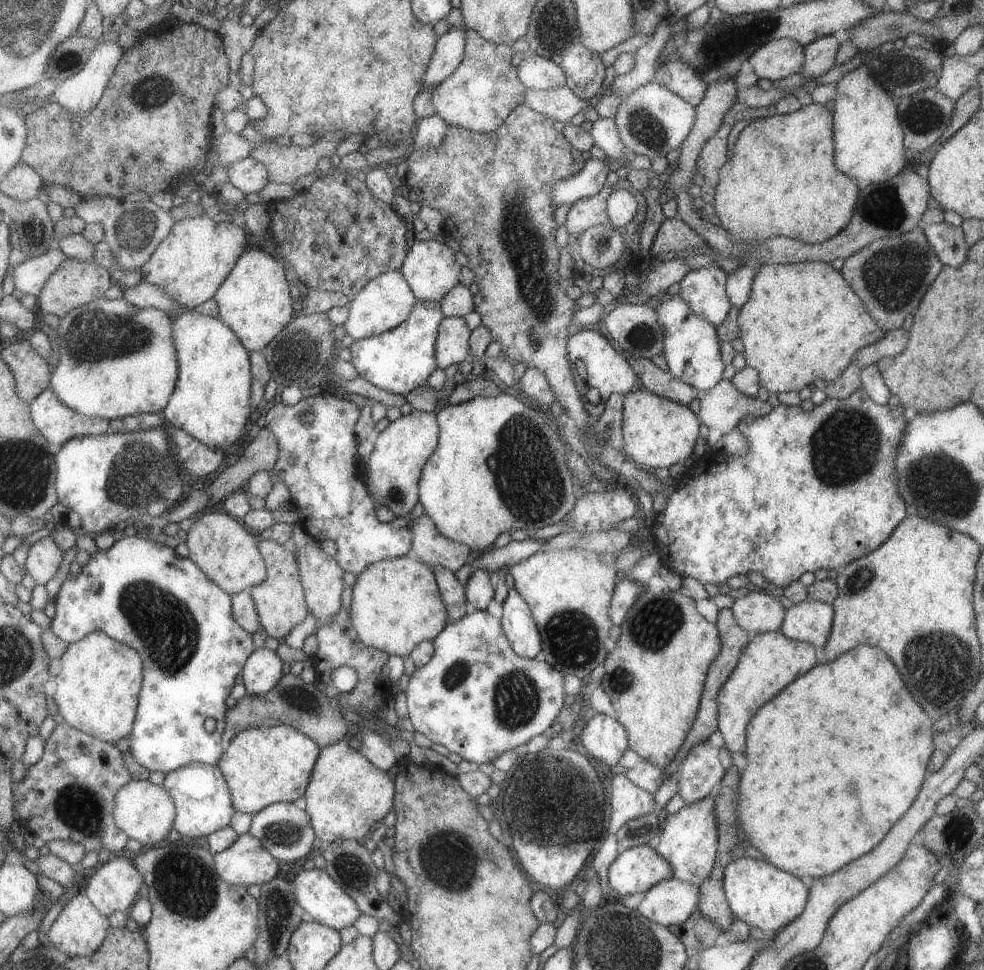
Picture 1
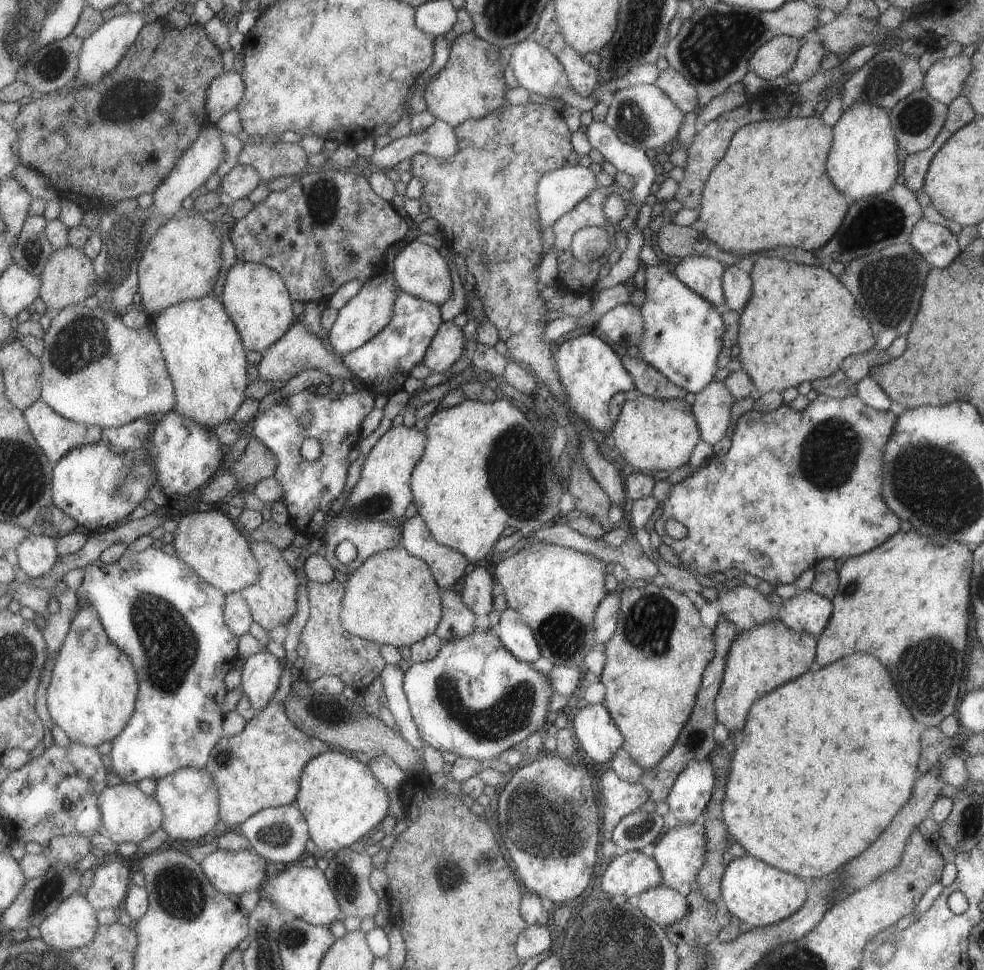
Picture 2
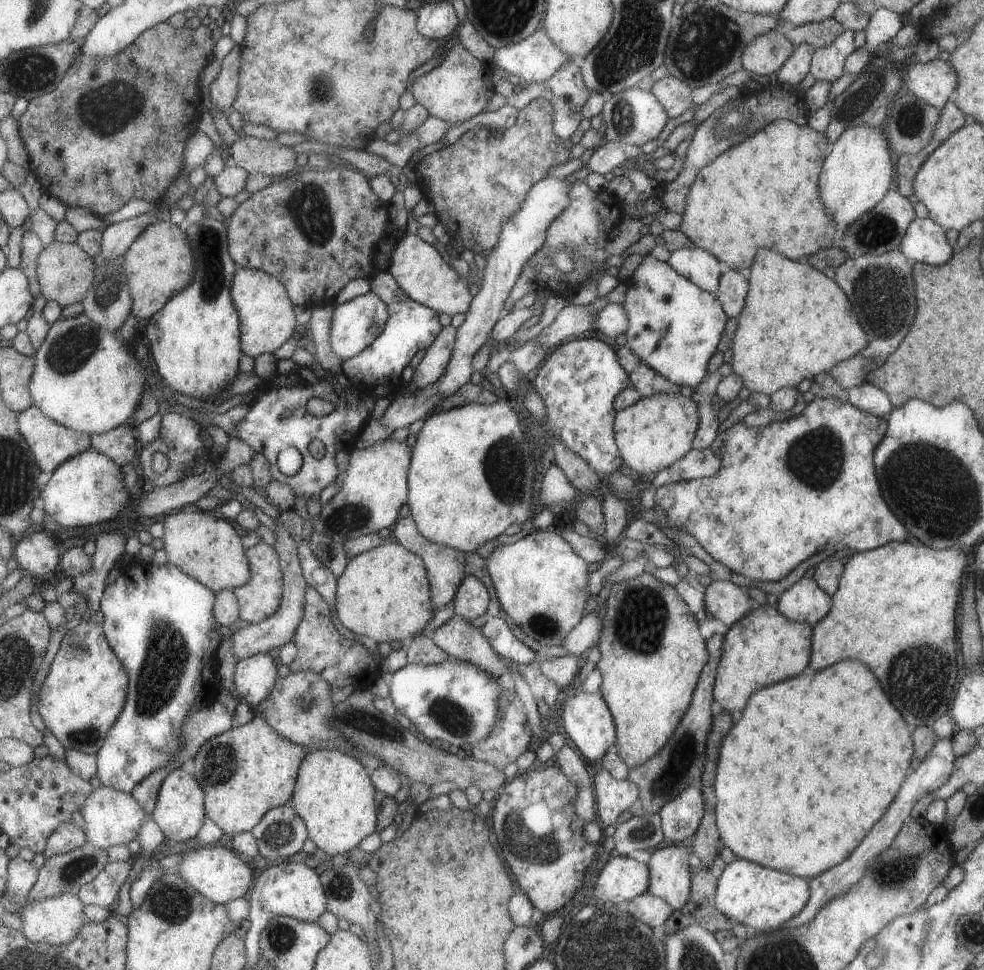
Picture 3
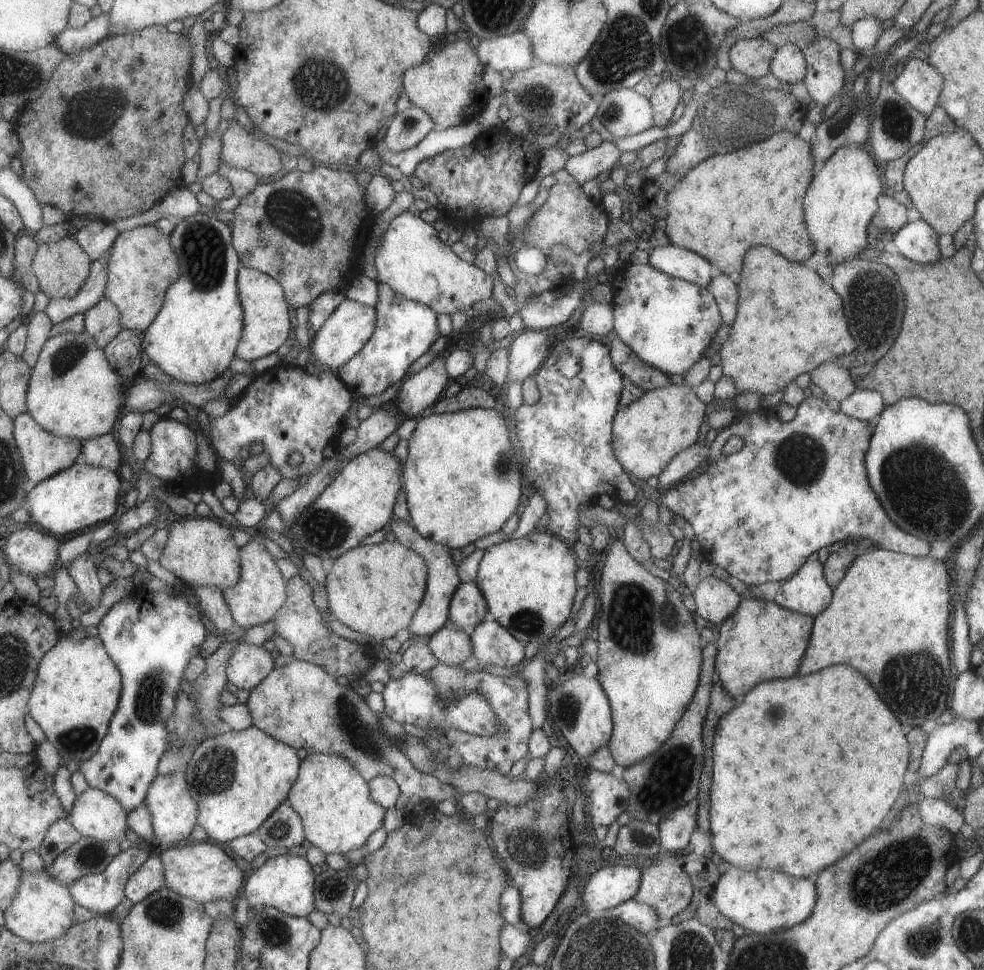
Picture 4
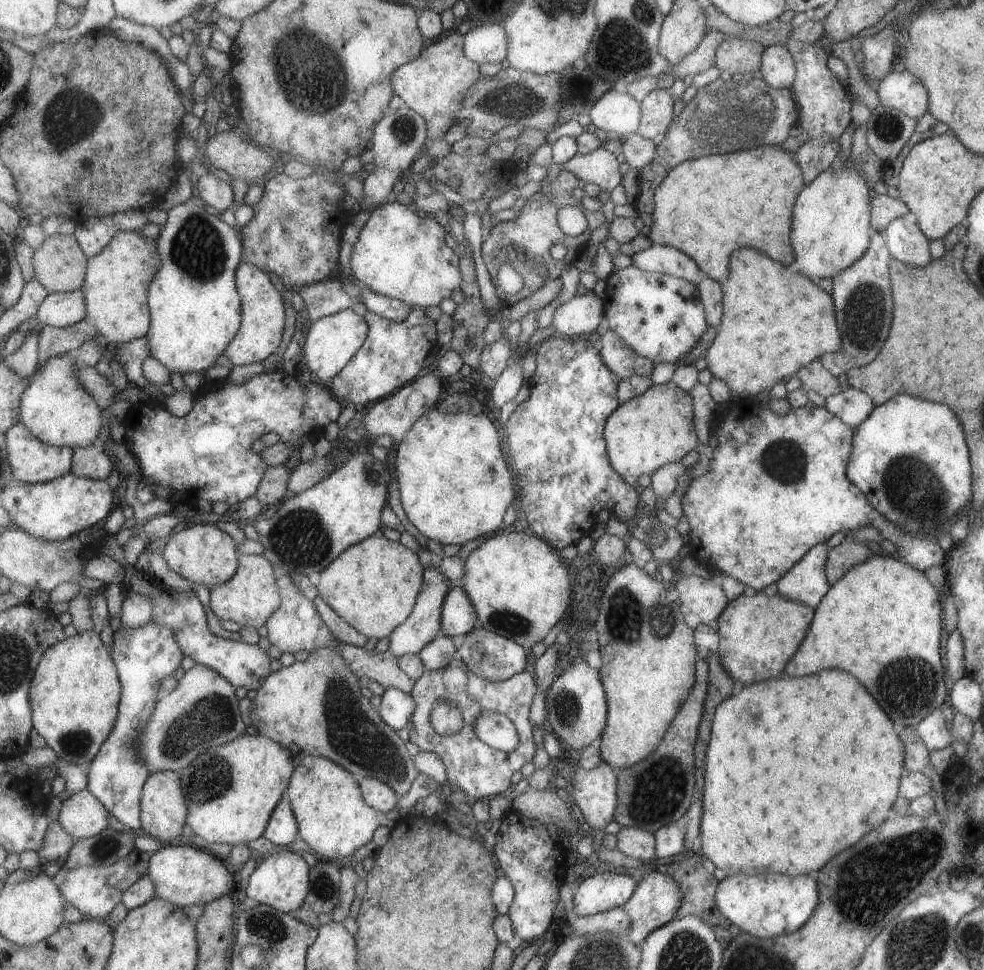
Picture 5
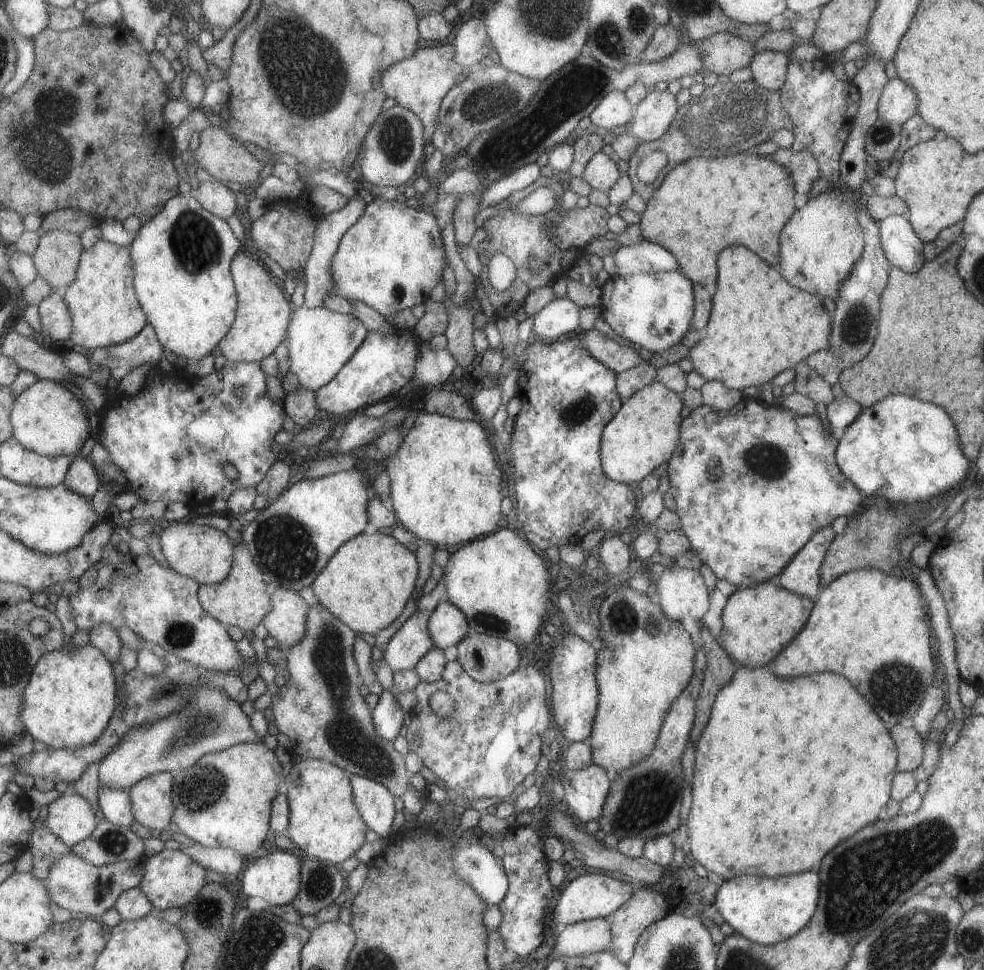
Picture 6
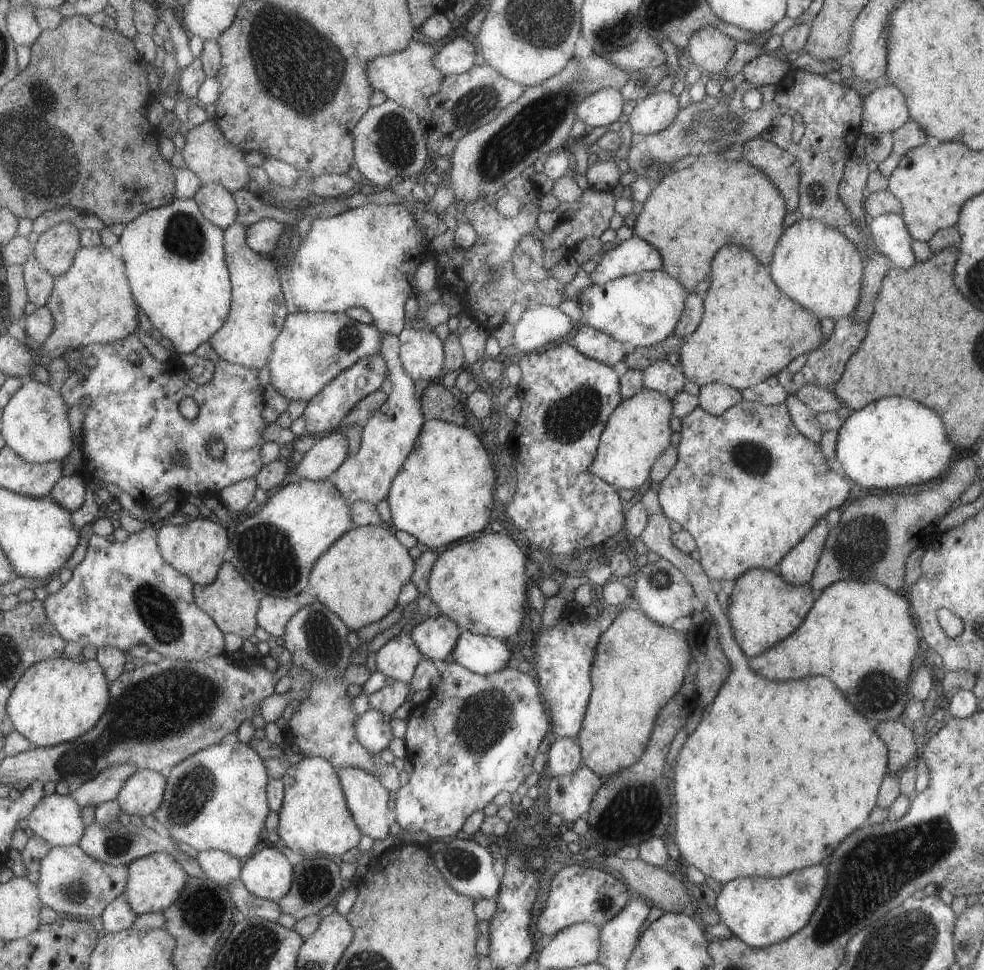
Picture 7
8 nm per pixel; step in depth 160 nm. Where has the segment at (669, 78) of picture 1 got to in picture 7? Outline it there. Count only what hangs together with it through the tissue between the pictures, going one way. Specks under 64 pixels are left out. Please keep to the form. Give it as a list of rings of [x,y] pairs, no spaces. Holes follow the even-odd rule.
[[[655,91],[637,101],[628,116],[630,130],[640,135],[652,135],[667,128],[679,110],[677,99],[670,91]]]

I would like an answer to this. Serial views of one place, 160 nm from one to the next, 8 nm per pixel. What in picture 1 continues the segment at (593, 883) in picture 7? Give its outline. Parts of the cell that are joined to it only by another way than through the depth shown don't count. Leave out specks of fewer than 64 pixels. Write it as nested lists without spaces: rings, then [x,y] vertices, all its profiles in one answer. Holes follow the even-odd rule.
[[[639,845],[618,853],[608,868],[608,884],[621,896],[647,892],[659,881],[673,877],[672,866],[653,848]]]

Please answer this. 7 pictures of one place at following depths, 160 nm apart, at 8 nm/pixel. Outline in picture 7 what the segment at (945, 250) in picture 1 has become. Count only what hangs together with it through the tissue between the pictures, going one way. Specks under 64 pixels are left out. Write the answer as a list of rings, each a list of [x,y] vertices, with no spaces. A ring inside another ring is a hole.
[[[887,213],[870,218],[868,219],[868,227],[870,228],[870,238],[874,244],[874,248],[886,256],[891,266],[907,270],[917,262],[911,248],[913,240],[906,229],[901,215]]]

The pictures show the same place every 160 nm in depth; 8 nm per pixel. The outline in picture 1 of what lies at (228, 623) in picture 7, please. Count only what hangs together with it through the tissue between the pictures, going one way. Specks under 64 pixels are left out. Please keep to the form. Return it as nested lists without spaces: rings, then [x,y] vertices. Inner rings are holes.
[[[258,538],[258,549],[266,566],[266,577],[263,582],[253,585],[248,591],[253,599],[263,632],[275,639],[285,638],[289,631],[299,624],[308,613],[298,575],[298,564],[293,552],[285,550],[284,546],[276,542]]]

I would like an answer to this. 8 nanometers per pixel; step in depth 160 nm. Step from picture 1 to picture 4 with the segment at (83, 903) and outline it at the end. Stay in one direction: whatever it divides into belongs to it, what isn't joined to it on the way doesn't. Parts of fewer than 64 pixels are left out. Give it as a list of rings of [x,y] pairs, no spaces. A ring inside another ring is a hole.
[[[47,868],[39,872],[23,869],[21,886],[11,908],[4,911],[5,926],[15,935],[29,943],[45,943],[67,934],[67,928],[73,924],[73,898],[67,884],[51,876]]]

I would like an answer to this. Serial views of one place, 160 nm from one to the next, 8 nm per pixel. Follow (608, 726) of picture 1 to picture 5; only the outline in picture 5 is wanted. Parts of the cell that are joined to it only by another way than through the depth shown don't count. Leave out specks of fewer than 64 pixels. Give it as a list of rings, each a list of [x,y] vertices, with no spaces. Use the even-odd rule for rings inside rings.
[[[573,654],[572,658],[569,670],[557,676],[546,691],[545,721],[559,740],[563,740],[569,748],[578,752],[581,748],[599,741],[599,736],[605,728],[607,704],[598,670],[591,668],[581,654]]]

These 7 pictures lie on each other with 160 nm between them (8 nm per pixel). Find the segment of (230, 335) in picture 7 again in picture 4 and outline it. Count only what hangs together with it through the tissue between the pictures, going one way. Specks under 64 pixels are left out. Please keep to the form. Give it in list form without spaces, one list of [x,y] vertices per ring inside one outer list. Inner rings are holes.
[[[239,265],[236,272],[237,295],[242,307],[242,332],[234,356],[246,362],[260,359],[284,343],[292,342],[289,324],[289,306],[281,286],[271,276]]]

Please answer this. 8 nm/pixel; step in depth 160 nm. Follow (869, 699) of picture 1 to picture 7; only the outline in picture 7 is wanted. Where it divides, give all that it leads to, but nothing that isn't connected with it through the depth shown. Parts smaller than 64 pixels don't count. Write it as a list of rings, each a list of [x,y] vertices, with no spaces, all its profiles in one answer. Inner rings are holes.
[[[649,487],[646,492],[639,496],[640,501],[648,512],[648,521],[645,528],[641,531],[638,538],[643,542],[648,550],[652,550],[661,558],[667,559],[673,566],[676,566],[689,581],[694,590],[694,596],[697,597],[700,606],[707,609],[711,618],[714,620],[718,641],[721,645],[724,655],[730,664],[730,671],[723,684],[718,688],[715,698],[711,704],[704,710],[700,723],[694,732],[687,737],[677,756],[674,767],[669,770],[671,788],[673,792],[673,802],[675,802],[675,824],[673,839],[678,851],[680,852],[680,861],[685,861],[687,865],[692,864],[700,870],[704,876],[710,876],[713,880],[726,883],[733,879],[745,877],[780,877],[789,874],[791,870],[799,870],[803,866],[819,864],[825,856],[831,854],[831,850],[855,828],[859,828],[863,822],[868,820],[869,813],[876,805],[876,798],[882,778],[889,772],[888,770],[888,750],[885,743],[867,726],[867,720],[855,712],[855,708],[849,704],[849,700],[831,684],[831,680],[823,676],[811,676],[811,678],[801,678],[801,680],[789,680],[789,682],[773,682],[760,674],[752,671],[749,664],[749,658],[743,654],[743,651],[737,646],[733,638],[732,630],[721,609],[715,593],[711,589],[710,578],[705,574],[699,561],[694,561],[688,554],[678,551],[670,542],[668,523],[670,520],[659,511],[658,493]]]

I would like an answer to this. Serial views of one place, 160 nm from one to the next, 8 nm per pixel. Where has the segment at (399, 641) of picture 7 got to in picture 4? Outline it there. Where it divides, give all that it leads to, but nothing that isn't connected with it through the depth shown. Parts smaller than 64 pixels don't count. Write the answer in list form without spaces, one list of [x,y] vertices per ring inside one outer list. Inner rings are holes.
[[[395,515],[391,516],[390,519],[391,532],[395,536],[396,541],[403,544],[405,547],[409,547],[410,550],[417,552],[421,558],[423,558],[426,567],[426,588],[421,602],[413,616],[411,616],[411,621],[407,624],[407,631],[409,633],[409,638],[411,636],[428,636],[435,634],[439,628],[443,628],[445,621],[448,617],[449,611],[449,600],[453,592],[457,589],[460,584],[460,580],[457,576],[457,568],[451,560],[449,555],[449,550],[439,544],[431,542],[422,538],[406,521],[400,520]]]

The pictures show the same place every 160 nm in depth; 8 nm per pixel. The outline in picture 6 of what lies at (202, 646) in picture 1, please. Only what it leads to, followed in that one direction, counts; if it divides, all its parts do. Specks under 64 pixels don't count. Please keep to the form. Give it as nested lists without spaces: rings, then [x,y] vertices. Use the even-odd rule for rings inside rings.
[[[98,788],[97,805],[110,824],[129,827],[133,824],[130,794],[121,788]]]

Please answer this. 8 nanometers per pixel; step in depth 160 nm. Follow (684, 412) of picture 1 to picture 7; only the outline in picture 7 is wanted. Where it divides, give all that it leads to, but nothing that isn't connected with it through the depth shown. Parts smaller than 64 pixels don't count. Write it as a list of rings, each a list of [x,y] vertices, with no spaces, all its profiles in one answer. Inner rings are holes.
[[[642,386],[632,397],[622,399],[608,416],[599,437],[591,472],[616,489],[636,490],[648,480],[655,459],[671,444],[671,417],[670,398],[647,387]]]

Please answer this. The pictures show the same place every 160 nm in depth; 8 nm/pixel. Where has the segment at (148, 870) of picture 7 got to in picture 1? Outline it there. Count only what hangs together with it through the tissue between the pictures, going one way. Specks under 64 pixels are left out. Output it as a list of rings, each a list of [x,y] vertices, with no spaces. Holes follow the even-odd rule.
[[[251,834],[238,835],[235,842],[213,854],[215,874],[229,886],[262,885],[279,876],[277,861]]]

